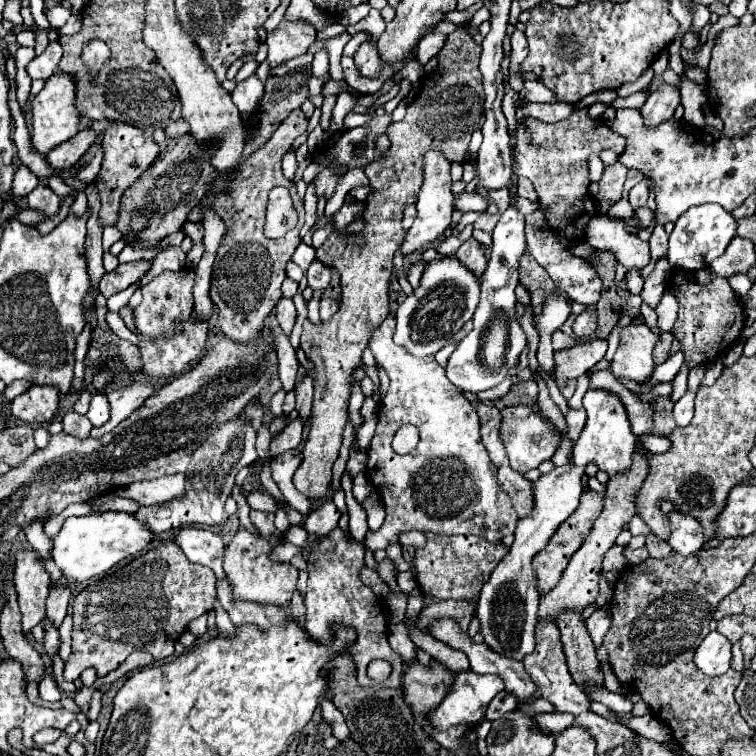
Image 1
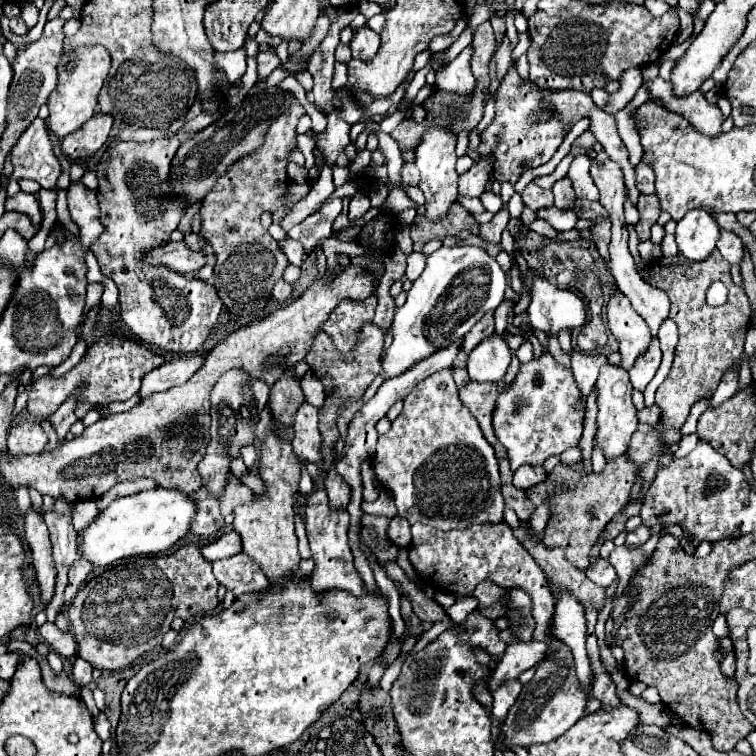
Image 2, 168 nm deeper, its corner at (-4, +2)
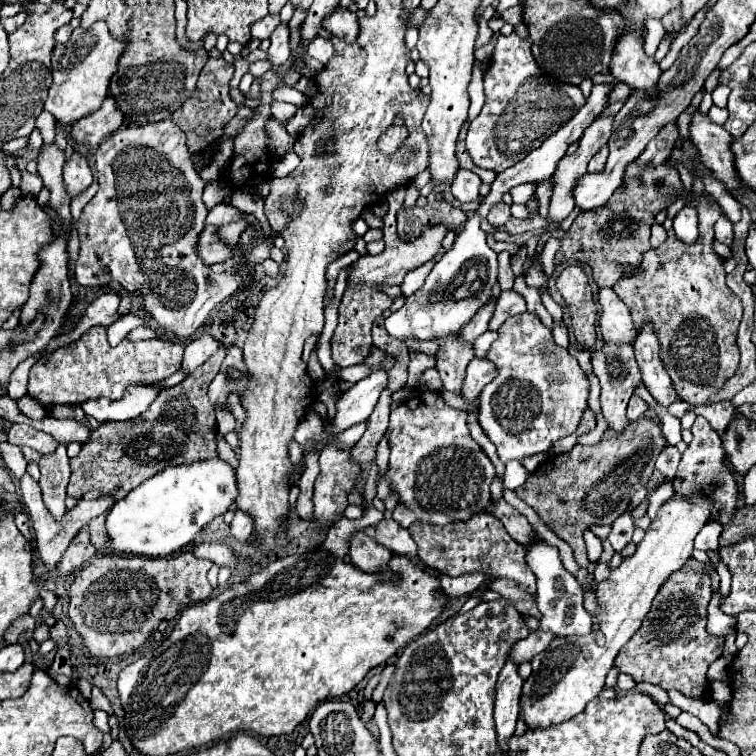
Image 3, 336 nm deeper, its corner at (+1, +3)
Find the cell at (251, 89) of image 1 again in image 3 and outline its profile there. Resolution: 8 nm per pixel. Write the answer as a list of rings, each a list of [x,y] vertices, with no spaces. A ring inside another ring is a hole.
[[[279,25],[273,35],[269,37],[271,47],[267,51],[267,61],[273,63],[275,67],[281,67],[287,63],[289,57],[289,29],[287,25]]]

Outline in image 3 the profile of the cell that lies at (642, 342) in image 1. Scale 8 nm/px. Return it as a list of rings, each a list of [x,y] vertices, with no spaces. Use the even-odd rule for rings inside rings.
[[[609,287],[599,289],[597,301],[601,305],[599,327],[601,327],[601,335],[603,335],[605,343],[631,345],[637,337],[637,331],[635,331],[635,323],[631,319],[629,307]]]

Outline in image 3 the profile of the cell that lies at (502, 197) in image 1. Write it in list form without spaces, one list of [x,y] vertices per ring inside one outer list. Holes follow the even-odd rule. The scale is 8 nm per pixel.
[[[515,31],[497,39],[491,59],[491,67],[485,73],[487,101],[469,125],[465,145],[477,167],[501,173],[539,148],[559,125],[565,125],[585,105],[585,97],[579,87],[551,81],[551,77],[539,73],[531,55],[531,43],[519,39]]]

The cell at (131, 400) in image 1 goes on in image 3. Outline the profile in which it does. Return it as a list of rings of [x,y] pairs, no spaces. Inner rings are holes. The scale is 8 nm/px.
[[[201,335],[199,339],[193,339],[189,345],[185,345],[183,361],[179,365],[181,371],[193,373],[197,367],[201,367],[215,351],[219,349],[219,343],[211,335]]]

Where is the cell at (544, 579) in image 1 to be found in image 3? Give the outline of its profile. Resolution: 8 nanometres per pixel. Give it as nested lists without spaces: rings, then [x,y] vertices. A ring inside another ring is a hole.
[[[637,419],[627,425],[623,433],[603,433],[599,445],[575,445],[563,455],[549,457],[543,461],[527,483],[515,489],[517,497],[531,505],[539,517],[571,545],[579,567],[587,567],[589,559],[585,553],[583,531],[593,525],[613,523],[627,507],[633,493],[645,485],[653,473],[657,455],[665,449],[667,441],[661,433],[659,423],[649,419]]]

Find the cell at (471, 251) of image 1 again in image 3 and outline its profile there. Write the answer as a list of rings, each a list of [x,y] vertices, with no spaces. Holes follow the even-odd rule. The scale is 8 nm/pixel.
[[[499,203],[499,205],[495,205],[495,207],[491,209],[491,213],[487,215],[487,221],[489,221],[491,227],[501,227],[501,225],[505,225],[505,221],[507,221],[509,217],[511,217],[509,205]]]

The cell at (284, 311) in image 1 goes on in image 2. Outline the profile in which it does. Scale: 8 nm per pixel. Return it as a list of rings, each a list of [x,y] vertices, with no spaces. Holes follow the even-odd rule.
[[[280,280],[280,282],[276,282],[272,294],[274,294],[274,298],[276,298],[280,304],[284,304],[284,302],[290,298],[290,292],[292,292],[292,286],[286,284],[284,280]]]

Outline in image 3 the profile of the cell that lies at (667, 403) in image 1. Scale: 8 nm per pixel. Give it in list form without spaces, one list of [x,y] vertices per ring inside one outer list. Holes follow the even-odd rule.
[[[703,205],[699,211],[699,241],[695,245],[683,245],[677,237],[667,237],[667,241],[651,249],[643,255],[643,261],[639,265],[639,271],[631,277],[625,277],[623,281],[617,281],[613,285],[613,291],[623,299],[623,303],[631,309],[633,323],[637,329],[641,329],[643,321],[653,321],[655,331],[659,335],[661,343],[661,361],[669,371],[669,377],[673,381],[673,389],[677,391],[677,397],[681,401],[687,401],[689,405],[703,405],[709,401],[711,395],[719,393],[729,377],[739,367],[739,347],[737,347],[737,329],[743,315],[739,297],[727,287],[725,283],[725,269],[723,259],[713,251],[713,223],[719,219],[719,209],[715,205]]]

